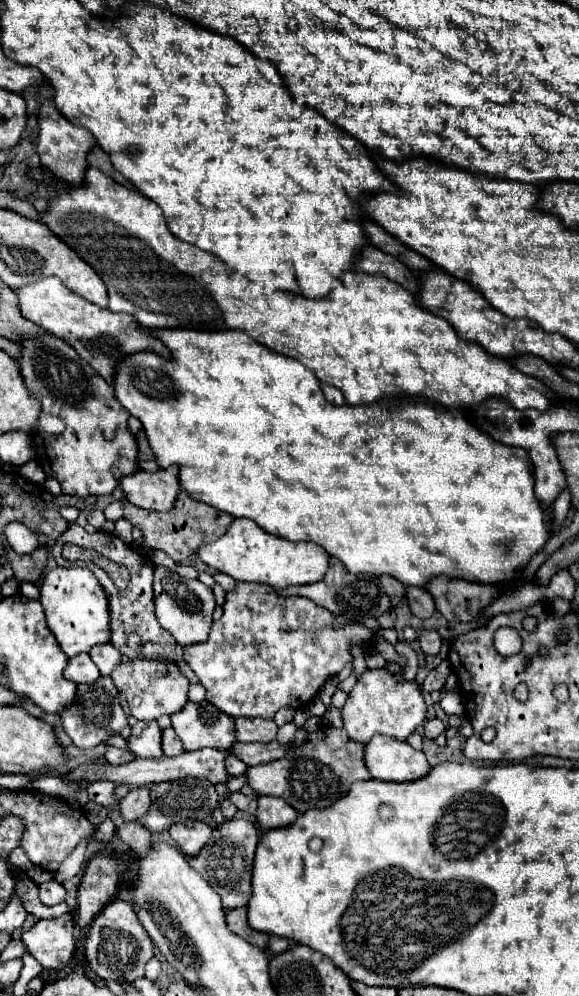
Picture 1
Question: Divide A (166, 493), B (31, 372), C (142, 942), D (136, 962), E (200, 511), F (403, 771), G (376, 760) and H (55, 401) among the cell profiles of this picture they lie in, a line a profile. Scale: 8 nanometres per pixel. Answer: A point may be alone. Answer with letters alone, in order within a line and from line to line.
A
B H
C D
E
F G

